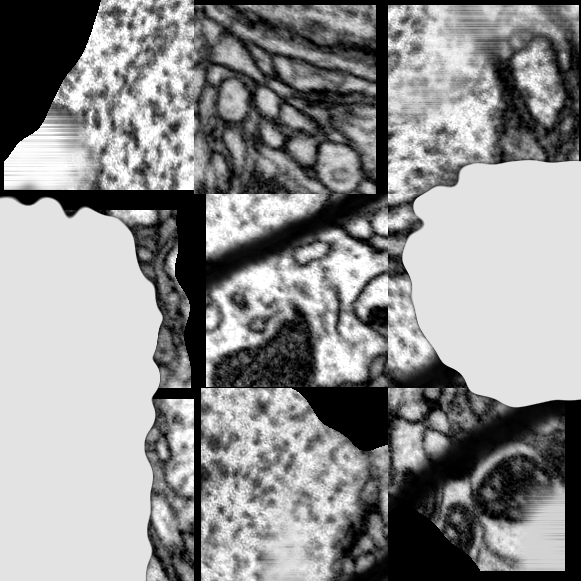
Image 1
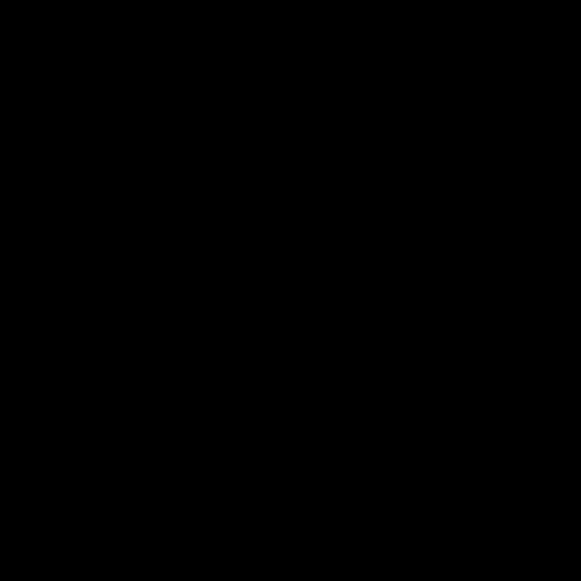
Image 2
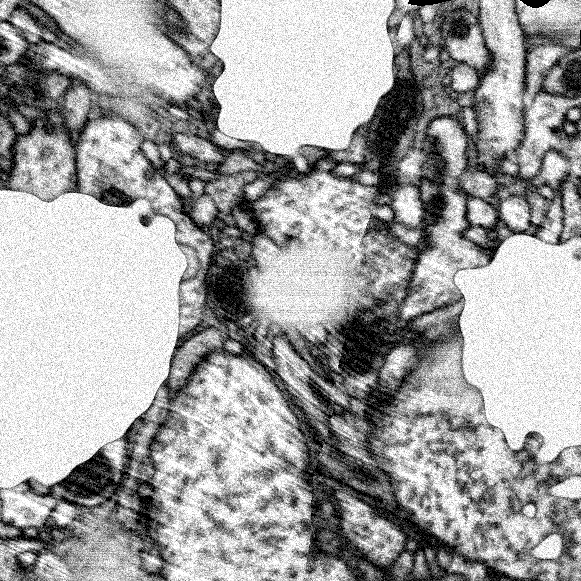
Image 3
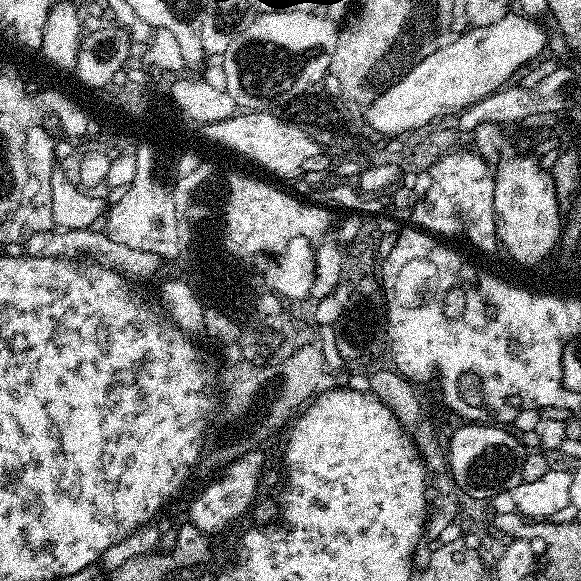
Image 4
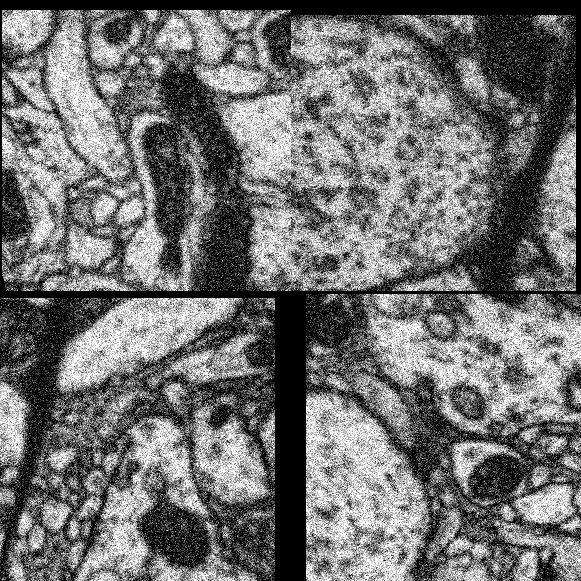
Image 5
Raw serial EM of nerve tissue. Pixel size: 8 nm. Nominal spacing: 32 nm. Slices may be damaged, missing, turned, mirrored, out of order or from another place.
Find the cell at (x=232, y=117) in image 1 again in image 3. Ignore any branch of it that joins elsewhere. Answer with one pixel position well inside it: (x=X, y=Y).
(x=514, y=210)

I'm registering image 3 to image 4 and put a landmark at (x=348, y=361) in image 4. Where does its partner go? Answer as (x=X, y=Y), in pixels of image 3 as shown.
(x=244, y=331)

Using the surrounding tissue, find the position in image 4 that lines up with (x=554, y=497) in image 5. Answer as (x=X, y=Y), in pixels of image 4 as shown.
(x=550, y=485)

